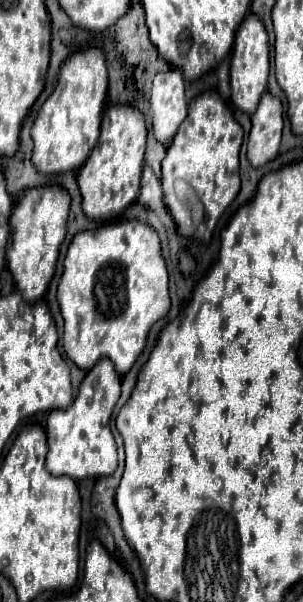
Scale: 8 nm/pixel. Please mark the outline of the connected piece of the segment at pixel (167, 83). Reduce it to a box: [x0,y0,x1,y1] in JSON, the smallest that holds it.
[149,67,187,143]

